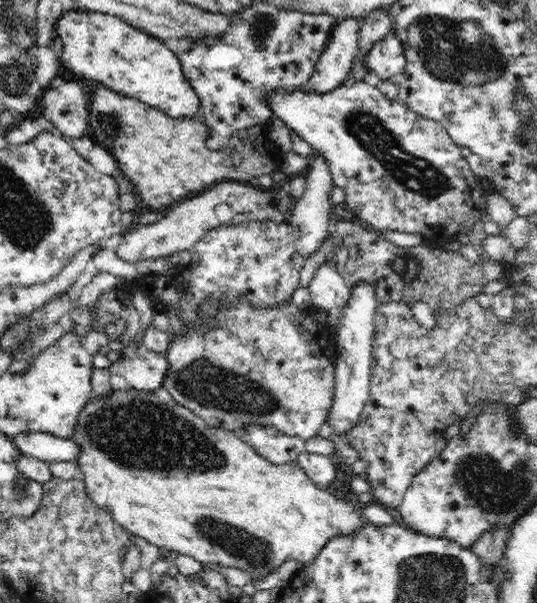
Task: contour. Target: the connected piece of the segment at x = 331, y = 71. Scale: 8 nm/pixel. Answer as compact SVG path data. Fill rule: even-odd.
M344 19L339 23L335 39L322 55L321 61L317 64L317 71L306 83L304 91L308 94L332 94L343 87L344 81L350 75L358 54L358 27L356 19Z

